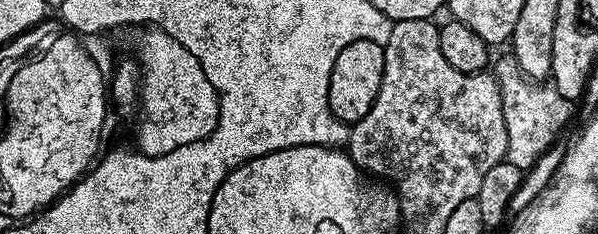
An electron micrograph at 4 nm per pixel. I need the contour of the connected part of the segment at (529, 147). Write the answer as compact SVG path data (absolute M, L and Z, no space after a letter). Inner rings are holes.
M506 54L499 62L496 79L504 106L504 126L508 130L505 163L529 170L555 145L562 127L569 122L575 105L568 98L564 98L564 94L560 94L560 90L556 90L553 83L535 82L526 77L510 54Z

